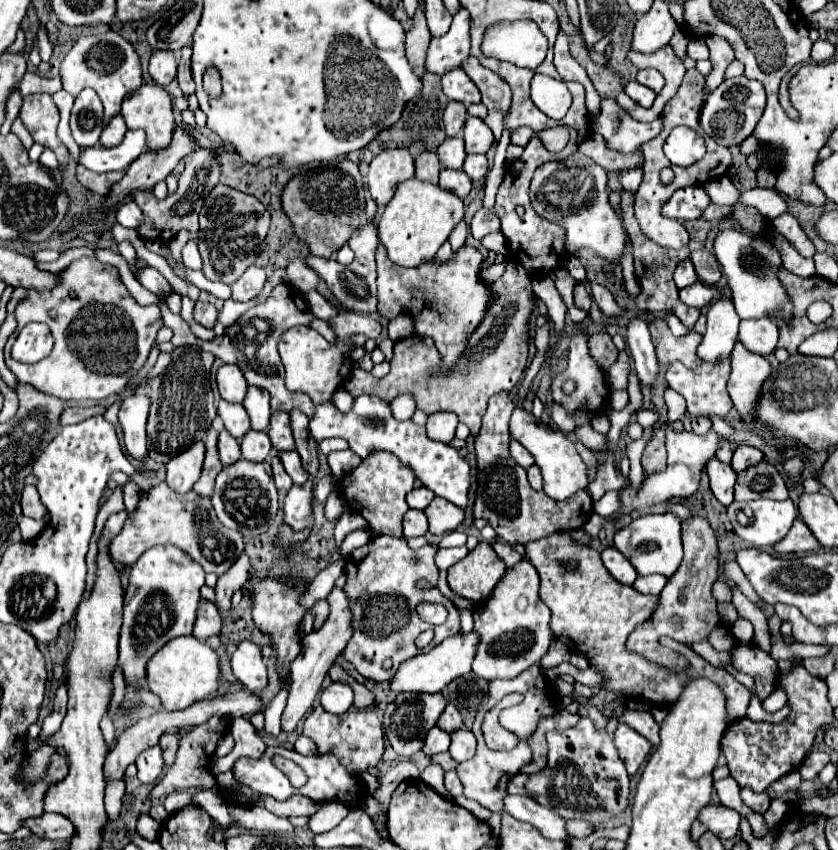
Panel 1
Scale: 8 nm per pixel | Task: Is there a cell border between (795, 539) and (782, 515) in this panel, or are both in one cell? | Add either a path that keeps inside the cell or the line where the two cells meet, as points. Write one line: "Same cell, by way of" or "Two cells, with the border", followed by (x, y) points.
Two cells, with the border (773, 547), (786, 537), (798, 516)

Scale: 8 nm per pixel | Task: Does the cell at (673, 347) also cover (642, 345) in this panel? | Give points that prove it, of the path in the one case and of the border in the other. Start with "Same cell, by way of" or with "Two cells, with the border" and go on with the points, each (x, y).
Two cells, with the border (647, 322), (660, 366)

